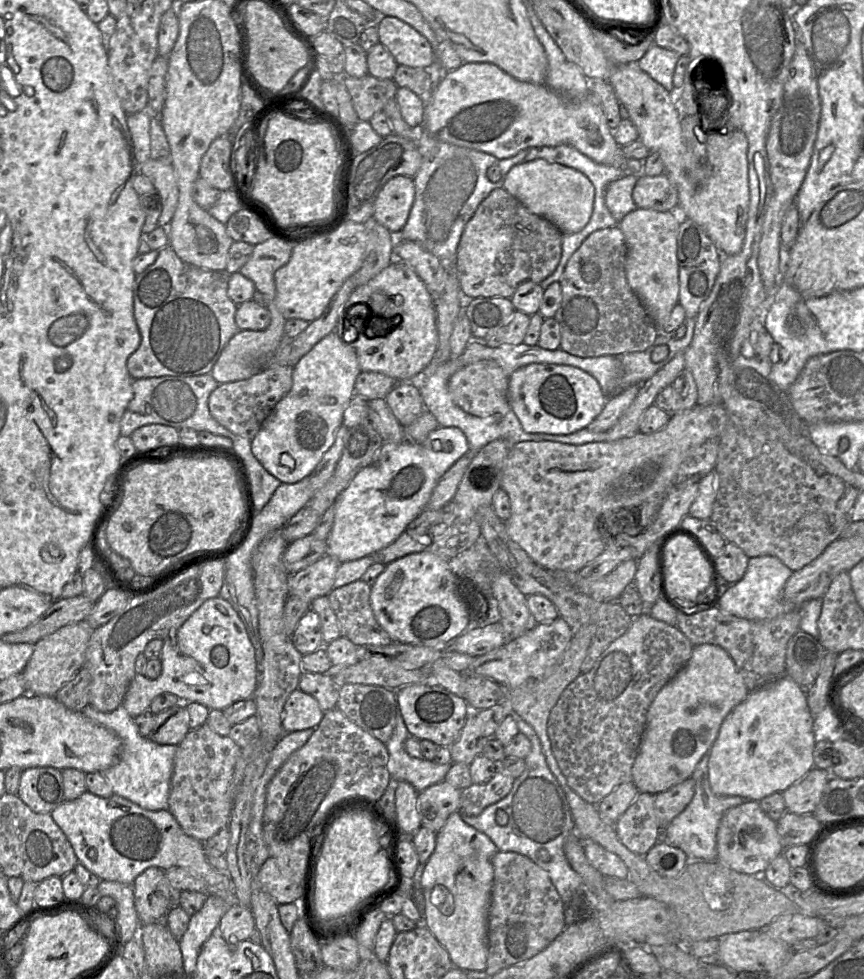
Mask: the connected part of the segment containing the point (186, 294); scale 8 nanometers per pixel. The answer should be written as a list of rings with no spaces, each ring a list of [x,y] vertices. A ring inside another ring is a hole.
[[[170,246],[159,250],[156,261],[137,274],[134,281],[133,311],[141,342],[127,359],[127,370],[132,378],[190,377],[211,372],[227,343],[238,332],[235,321],[238,306],[228,297],[230,275],[226,271],[212,271],[185,263]]]

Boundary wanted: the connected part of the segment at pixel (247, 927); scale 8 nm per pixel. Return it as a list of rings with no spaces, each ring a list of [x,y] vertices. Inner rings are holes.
[[[232,902],[220,920],[218,933],[226,941],[237,943],[248,940],[255,929],[251,909]]]

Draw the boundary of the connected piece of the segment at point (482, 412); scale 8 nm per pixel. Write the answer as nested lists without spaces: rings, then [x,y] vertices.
[[[481,360],[456,371],[448,381],[448,390],[453,402],[468,414],[488,417],[506,413],[510,408],[509,380],[504,370],[492,360]]]

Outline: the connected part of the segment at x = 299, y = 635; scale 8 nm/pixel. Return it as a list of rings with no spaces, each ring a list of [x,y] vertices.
[[[311,608],[300,618],[291,639],[301,655],[313,653],[324,647],[320,617]]]

